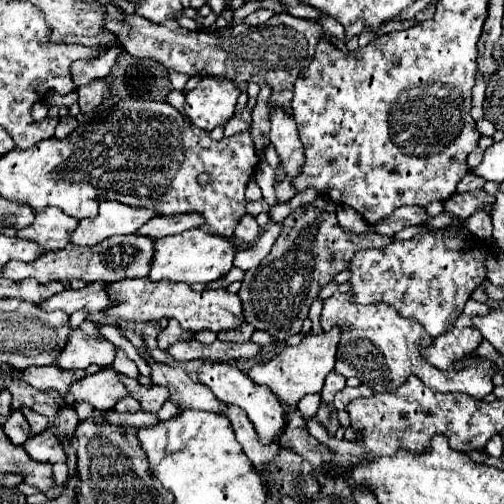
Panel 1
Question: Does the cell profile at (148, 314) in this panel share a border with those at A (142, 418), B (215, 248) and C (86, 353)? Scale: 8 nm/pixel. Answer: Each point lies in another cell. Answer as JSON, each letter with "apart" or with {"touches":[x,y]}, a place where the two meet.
{"A":"apart","B":{"touches":[168,281]},"C":"apart"}

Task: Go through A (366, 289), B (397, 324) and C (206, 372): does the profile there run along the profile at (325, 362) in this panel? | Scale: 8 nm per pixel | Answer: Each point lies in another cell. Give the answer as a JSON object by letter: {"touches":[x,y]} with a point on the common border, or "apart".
{"A":"apart","B":{"touches":[337,343]},"C":{"touches":[269,388]}}

